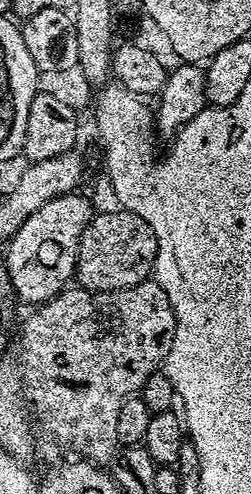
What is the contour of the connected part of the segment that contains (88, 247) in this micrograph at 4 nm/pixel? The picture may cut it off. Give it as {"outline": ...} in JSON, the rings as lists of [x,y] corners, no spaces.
{"outline":[[[98,211],[79,237],[76,287],[86,288],[88,292],[114,292],[139,286],[153,276],[153,268],[157,264],[155,230],[151,230],[151,226],[147,226],[139,214],[116,211]]]}

